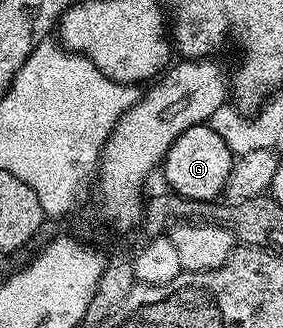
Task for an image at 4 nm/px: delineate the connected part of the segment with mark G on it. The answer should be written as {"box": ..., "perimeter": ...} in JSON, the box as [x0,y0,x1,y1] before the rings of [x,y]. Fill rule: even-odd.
{"box":[162,124,234,201],"perimeter":[[[205,124],[186,128],[186,132],[182,132],[174,144],[170,144],[162,163],[162,171],[168,181],[167,189],[173,194],[180,194],[190,200],[210,201],[223,195],[233,161],[234,155],[226,140],[222,140],[222,136],[218,136],[210,124]]]}

